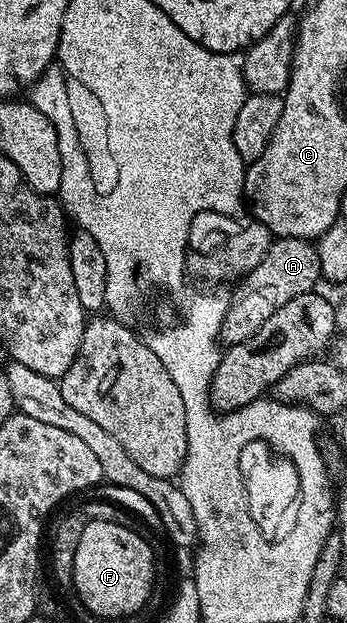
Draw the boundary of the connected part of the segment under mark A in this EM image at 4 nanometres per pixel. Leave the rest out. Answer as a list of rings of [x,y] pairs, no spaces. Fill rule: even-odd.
[[[277,238],[271,244],[269,254],[263,256],[263,261],[253,271],[236,283],[237,286],[229,294],[229,311],[221,321],[221,338],[229,346],[239,344],[267,320],[271,320],[274,312],[279,312],[287,300],[295,300],[295,296],[303,296],[314,289],[318,281],[322,281],[321,252],[320,249],[308,238]]]

